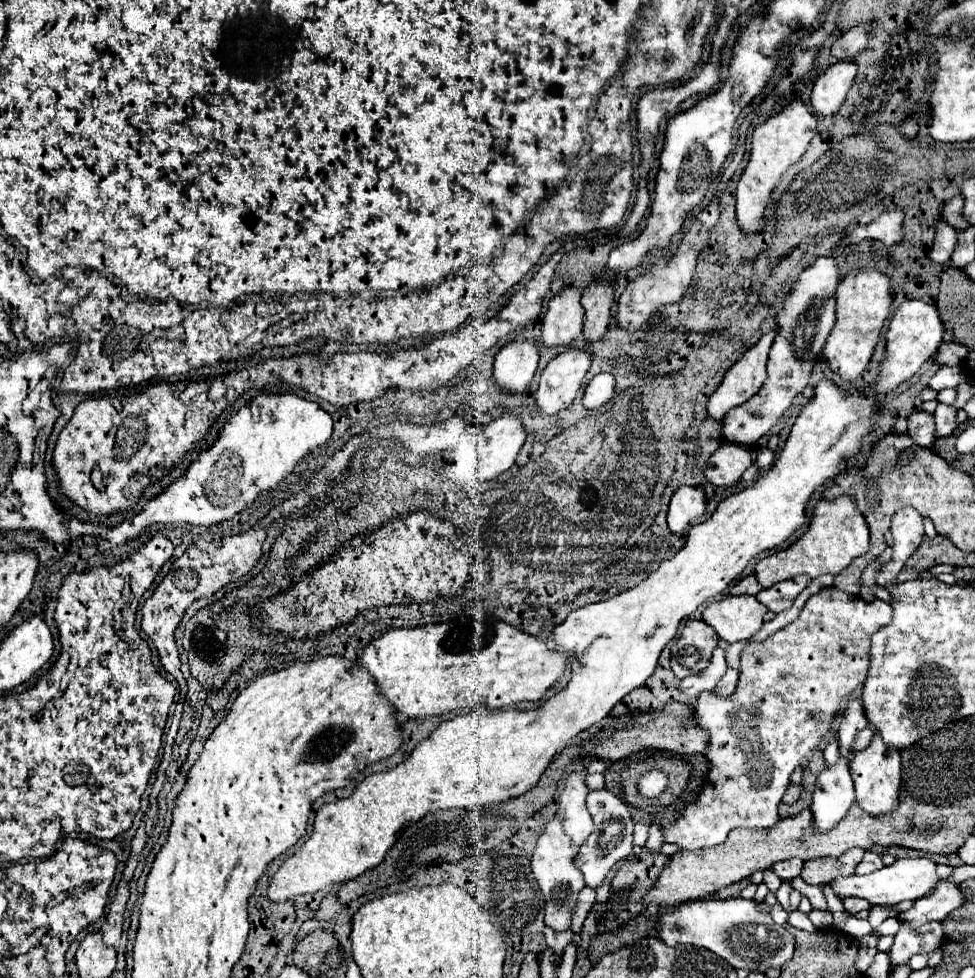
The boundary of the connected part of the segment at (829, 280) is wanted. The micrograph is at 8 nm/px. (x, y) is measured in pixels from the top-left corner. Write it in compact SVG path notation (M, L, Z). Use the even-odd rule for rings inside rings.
M819 257L809 269L805 269L799 279L791 285L787 293L783 311L777 315L777 337L769 351L767 375L769 379L761 391L745 401L743 405L731 409L723 421L723 437L731 443L755 445L789 409L793 399L807 387L811 369L819 359L821 347L835 323L835 289L839 283L835 259Z

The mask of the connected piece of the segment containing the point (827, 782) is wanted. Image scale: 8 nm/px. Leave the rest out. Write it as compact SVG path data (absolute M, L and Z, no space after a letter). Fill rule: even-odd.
M839 759L835 767L825 769L817 777L813 803L811 803L813 831L827 833L829 829L833 829L847 815L853 803L855 803L855 793L853 793L849 767L843 759Z

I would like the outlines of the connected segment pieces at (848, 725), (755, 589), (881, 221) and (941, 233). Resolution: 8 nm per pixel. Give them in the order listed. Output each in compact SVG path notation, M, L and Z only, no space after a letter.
M859 699L849 701L847 711L845 711L845 715L841 719L841 725L839 725L839 731L837 731L837 735L839 735L839 753L841 753L841 757L845 757L845 761L851 763L851 759L855 755L855 751L853 751L853 739L867 725L869 725L869 721L867 721L867 717L863 713L861 701Z
M747 575L743 577L739 583L735 583L731 587L731 595L757 595L763 587L757 583L757 577L755 575Z
M899 209L883 213L877 221L873 221L873 223L869 223L865 227L857 227L851 235L843 235L841 247L837 249L835 255L839 255L845 245L859 243L861 239L879 239L885 245L895 245L895 243L899 243L903 239L901 223L903 223L903 213Z
M939 221L935 227L935 241L929 257L939 265L949 265L955 247L957 247L957 231L949 227L945 221Z

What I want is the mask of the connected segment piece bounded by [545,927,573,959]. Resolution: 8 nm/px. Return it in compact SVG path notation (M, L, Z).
M545 927L545 939L547 939L547 947L553 949L553 953L561 959L563 957L563 951L565 947L571 943L573 939L573 931L565 931L565 933L557 933L549 927Z

